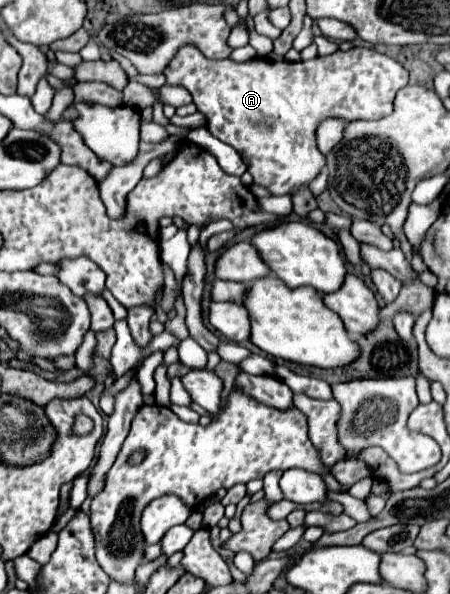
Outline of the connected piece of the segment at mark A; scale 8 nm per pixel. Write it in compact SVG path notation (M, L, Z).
M188 43L176 51L174 59L164 69L164 77L166 85L182 85L192 95L194 105L208 119L208 131L216 139L232 145L248 165L248 173L254 177L254 183L268 187L272 195L286 195L308 185L326 165L324 155L316 147L316 129L324 119L338 117L346 123L358 119L382 119L392 113L396 93L408 85L408 71L398 61L362 47L296 63L266 61L262 57L238 63L232 59L208 59L196 45Z

